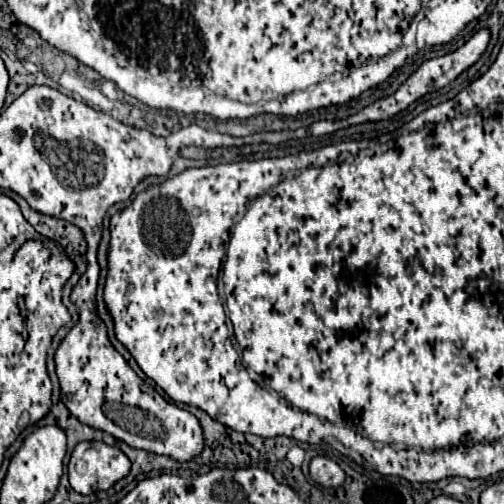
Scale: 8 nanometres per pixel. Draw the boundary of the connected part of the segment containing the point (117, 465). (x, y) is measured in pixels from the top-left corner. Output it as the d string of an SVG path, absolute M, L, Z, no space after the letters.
M80 442L68 462L70 486L78 494L108 490L130 472L126 454L104 442Z

